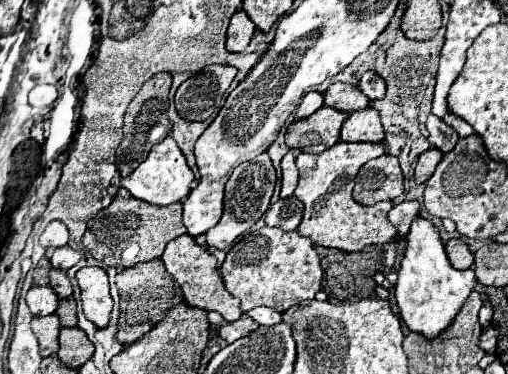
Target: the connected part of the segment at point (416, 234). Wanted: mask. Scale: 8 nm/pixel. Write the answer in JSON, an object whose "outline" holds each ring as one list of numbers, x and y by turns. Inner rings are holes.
{"outline":[[417,218,407,234,407,254,403,256,401,270,397,274,399,280,395,286,395,298,399,316,411,332,425,338,437,338,445,328,449,328,449,324,453,324,455,316,477,284,471,268,461,272,449,264,437,228,423,218]]}

